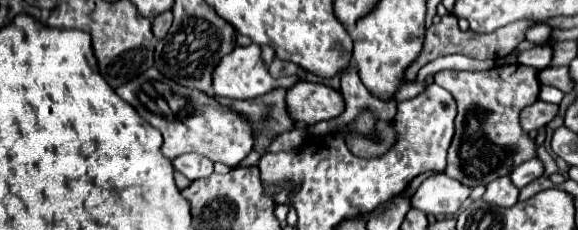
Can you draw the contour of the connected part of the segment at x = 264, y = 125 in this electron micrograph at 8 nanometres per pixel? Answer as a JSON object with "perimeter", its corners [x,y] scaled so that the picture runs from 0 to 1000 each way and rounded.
{"perimeter":[[[479,378],[452,422],[427,430],[427,439],[407,439],[407,430],[393,430],[393,422],[379,422],[379,413],[372,413],[372,430],[379,457],[396,465],[400,483],[410,483],[420,509],[427,509],[427,526],[434,535],[438,578],[441,578],[438,657],[445,657],[445,665],[452,665],[452,683],[458,683],[465,665],[462,648],[472,622],[472,604],[510,552],[510,526],[503,517],[500,483],[497,483],[493,404],[497,404],[497,387]]]}

